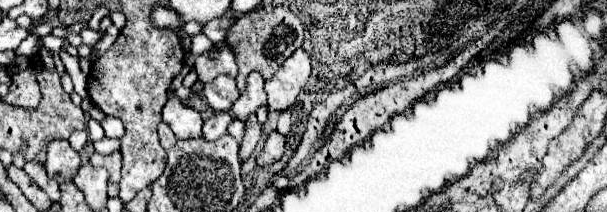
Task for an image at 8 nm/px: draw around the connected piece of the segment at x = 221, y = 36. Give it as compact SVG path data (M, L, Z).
M233 16L215 18L215 20L211 20L209 24L205 24L205 26L203 26L203 34L205 34L205 36L209 36L209 40L211 40L211 42L221 44L221 42L225 40L225 34L227 34L227 30L229 30L231 22L233 22Z

